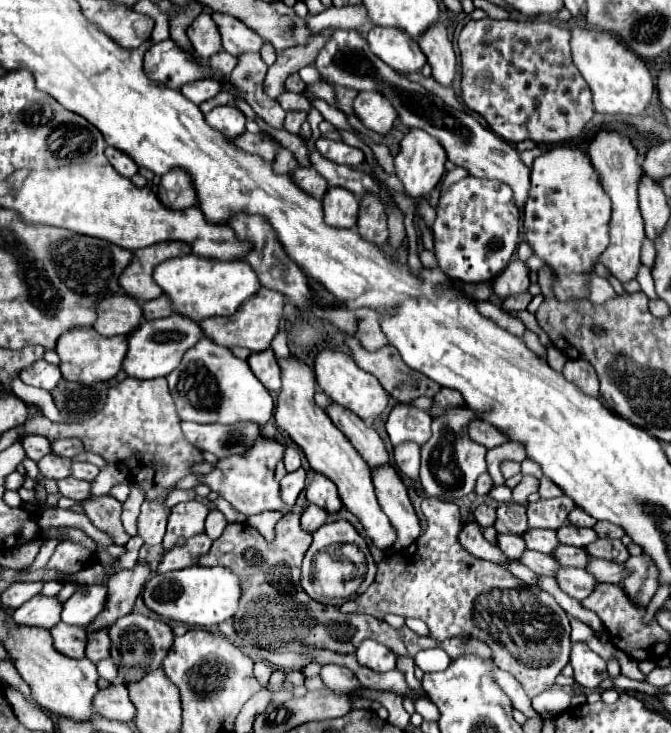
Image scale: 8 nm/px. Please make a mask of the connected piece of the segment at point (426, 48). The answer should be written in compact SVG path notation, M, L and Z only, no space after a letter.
M437 25L435 29L429 29L419 41L419 47L427 55L427 63L433 69L433 79L443 87L451 87L457 73L457 57L447 37L447 29Z

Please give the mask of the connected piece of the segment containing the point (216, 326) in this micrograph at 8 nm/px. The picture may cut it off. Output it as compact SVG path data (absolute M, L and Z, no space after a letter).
M261 287L255 297L249 297L243 301L239 307L239 313L235 317L211 317L201 321L201 329L207 337L211 337L217 345L223 347L247 347L251 351L265 351L271 347L273 337L279 333L279 323L283 319L283 307L285 307L285 297L281 293L275 293L273 289Z

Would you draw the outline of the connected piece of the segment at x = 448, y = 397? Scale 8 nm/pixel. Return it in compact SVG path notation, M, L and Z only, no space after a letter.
M443 387L435 397L433 397L433 407L429 409L429 415L435 417L439 413L443 413L445 409L453 409L453 407L463 407L463 397L459 391L453 391L453 389L447 389Z

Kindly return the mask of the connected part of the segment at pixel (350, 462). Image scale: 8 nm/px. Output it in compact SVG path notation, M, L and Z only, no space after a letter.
M293 355L285 361L279 361L281 365L281 393L277 397L277 411L275 421L279 427L283 427L289 437L301 447L305 453L309 465L313 471L319 471L327 475L339 489L339 497L347 511L351 511L367 531L369 539L379 547L381 551L387 551L395 545L397 533L389 525L389 517L383 515L383 509L379 507L375 487L371 483L371 471L369 465L363 461L363 457L355 451L351 441L333 425L333 421L327 417L327 413L315 405L313 393L315 393L315 375L307 365L297 361Z

